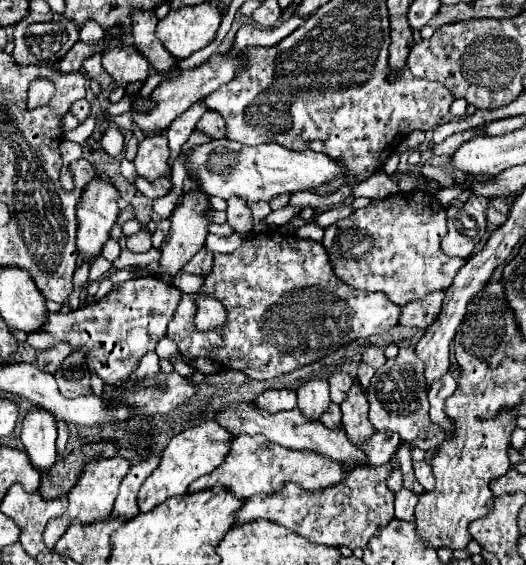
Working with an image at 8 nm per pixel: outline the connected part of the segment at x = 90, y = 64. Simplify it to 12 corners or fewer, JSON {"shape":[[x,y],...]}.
{"shape":[[101,54],[85,60],[87,76],[99,82],[103,90],[113,78],[101,66]]}

